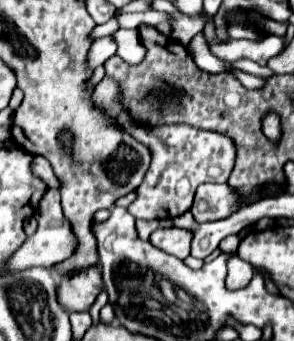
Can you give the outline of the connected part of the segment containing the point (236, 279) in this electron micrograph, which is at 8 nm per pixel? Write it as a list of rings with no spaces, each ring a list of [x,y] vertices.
[[[236,255],[228,259],[228,279],[226,279],[228,289],[242,289],[250,283],[252,277],[254,277],[252,265],[248,265],[246,261],[240,261],[240,257]]]

